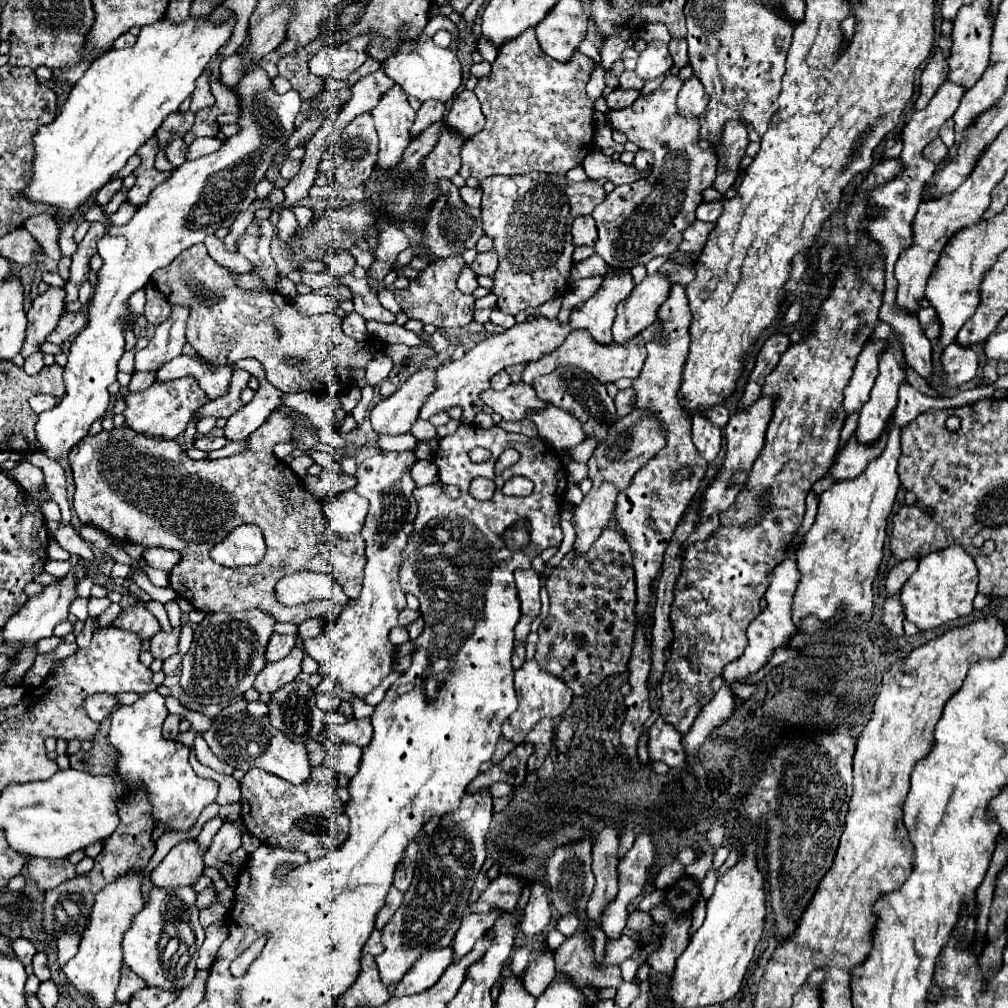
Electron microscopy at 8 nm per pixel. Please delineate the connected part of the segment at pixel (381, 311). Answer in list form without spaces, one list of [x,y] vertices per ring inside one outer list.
[[[334,275],[334,279],[350,289],[350,293],[354,295],[354,311],[358,315],[362,315],[364,319],[374,319],[374,321],[382,321],[382,323],[394,323],[396,317],[380,305],[376,295],[370,293],[366,279],[356,279],[352,275],[342,275],[342,277]]]

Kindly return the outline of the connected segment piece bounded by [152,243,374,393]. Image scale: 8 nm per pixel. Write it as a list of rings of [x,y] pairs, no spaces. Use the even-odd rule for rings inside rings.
[[[202,243],[182,251],[182,255],[178,255],[168,267],[164,267],[152,275],[152,283],[166,297],[166,301],[170,305],[180,305],[180,307],[190,309],[188,325],[186,325],[186,339],[208,361],[212,361],[216,365],[224,365],[224,363],[236,363],[242,357],[254,357],[264,365],[266,379],[278,391],[300,393],[300,391],[312,391],[312,383],[320,381],[324,377],[340,377],[342,383],[348,383],[350,367],[366,367],[366,363],[372,359],[374,345],[370,347],[368,341],[358,343],[352,337],[344,335],[342,327],[340,327],[340,317],[336,317],[334,313],[304,317],[278,291],[274,291],[274,293],[246,291],[236,285],[236,277],[238,275],[234,271],[228,271],[222,265],[218,265],[208,255],[208,251]],[[290,357],[302,359],[302,363],[296,369],[292,369],[290,365],[286,365],[286,359],[290,359]]]

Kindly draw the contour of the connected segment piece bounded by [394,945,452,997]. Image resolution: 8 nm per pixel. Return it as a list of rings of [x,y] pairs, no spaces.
[[[452,945],[442,947],[438,951],[426,951],[426,955],[420,955],[418,963],[414,963],[414,967],[396,985],[394,997],[426,991],[442,977],[442,973],[450,963],[452,963]]]

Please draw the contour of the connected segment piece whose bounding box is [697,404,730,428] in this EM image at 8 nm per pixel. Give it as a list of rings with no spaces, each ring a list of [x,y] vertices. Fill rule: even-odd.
[[[717,404],[713,406],[710,410],[705,410],[699,407],[697,411],[701,412],[708,419],[710,419],[710,421],[712,421],[714,425],[720,428],[724,428],[730,418],[729,411],[722,404]]]

